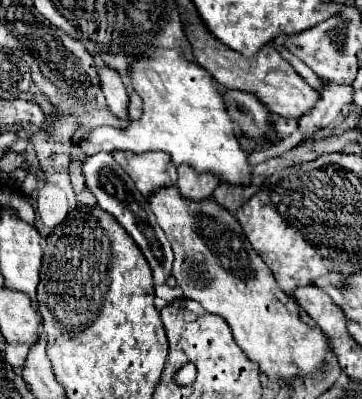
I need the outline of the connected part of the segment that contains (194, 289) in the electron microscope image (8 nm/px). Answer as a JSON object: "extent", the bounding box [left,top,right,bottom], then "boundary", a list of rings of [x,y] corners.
{"extent":[148,187,330,381],"boundary":[[[162,187],[162,191],[154,191],[148,197],[150,209],[156,215],[158,225],[164,229],[172,251],[174,251],[174,267],[172,275],[178,281],[178,287],[184,291],[184,297],[198,301],[208,313],[220,315],[232,329],[234,341],[248,355],[248,359],[260,365],[260,371],[268,375],[270,381],[292,381],[294,375],[314,373],[322,367],[326,351],[330,351],[328,337],[318,327],[306,327],[298,319],[298,305],[292,297],[288,297],[276,283],[272,271],[262,261],[262,257],[250,247],[240,223],[232,213],[220,207],[212,197],[190,203],[190,199],[182,199],[176,187]]]}

